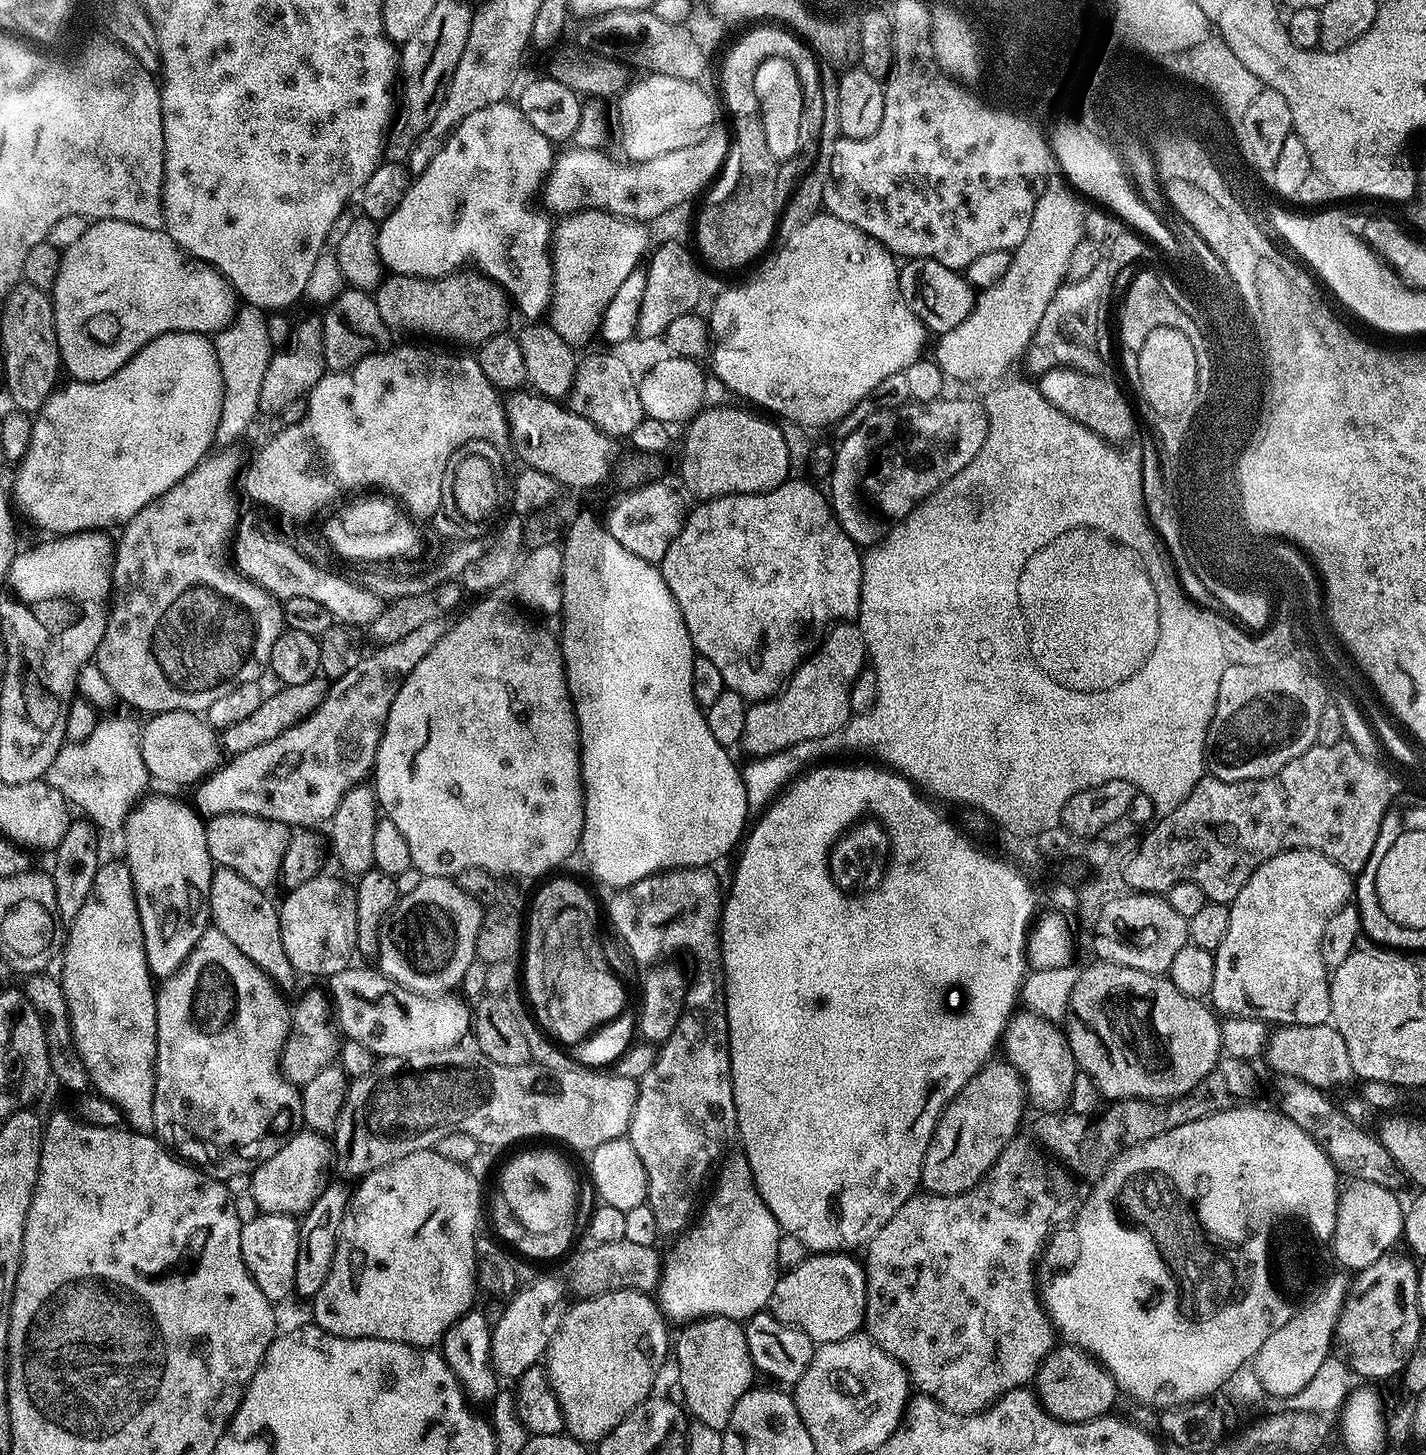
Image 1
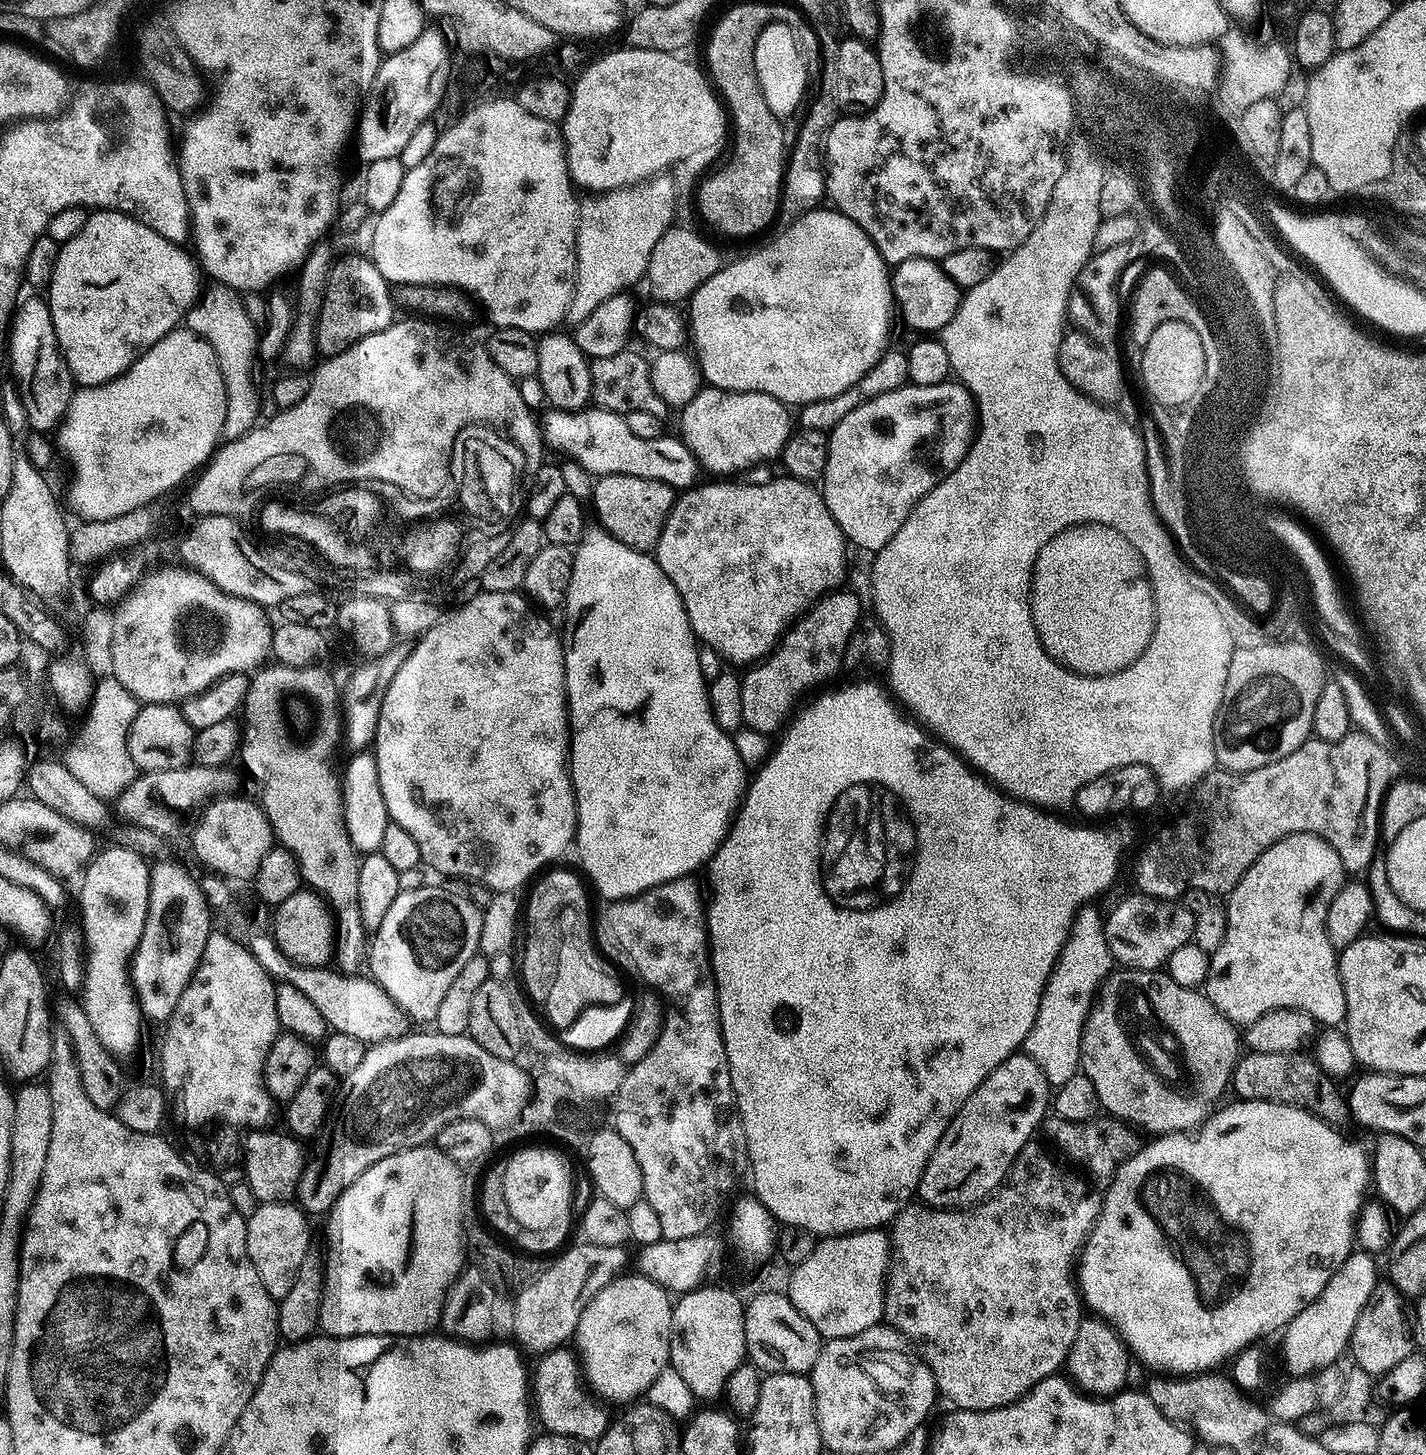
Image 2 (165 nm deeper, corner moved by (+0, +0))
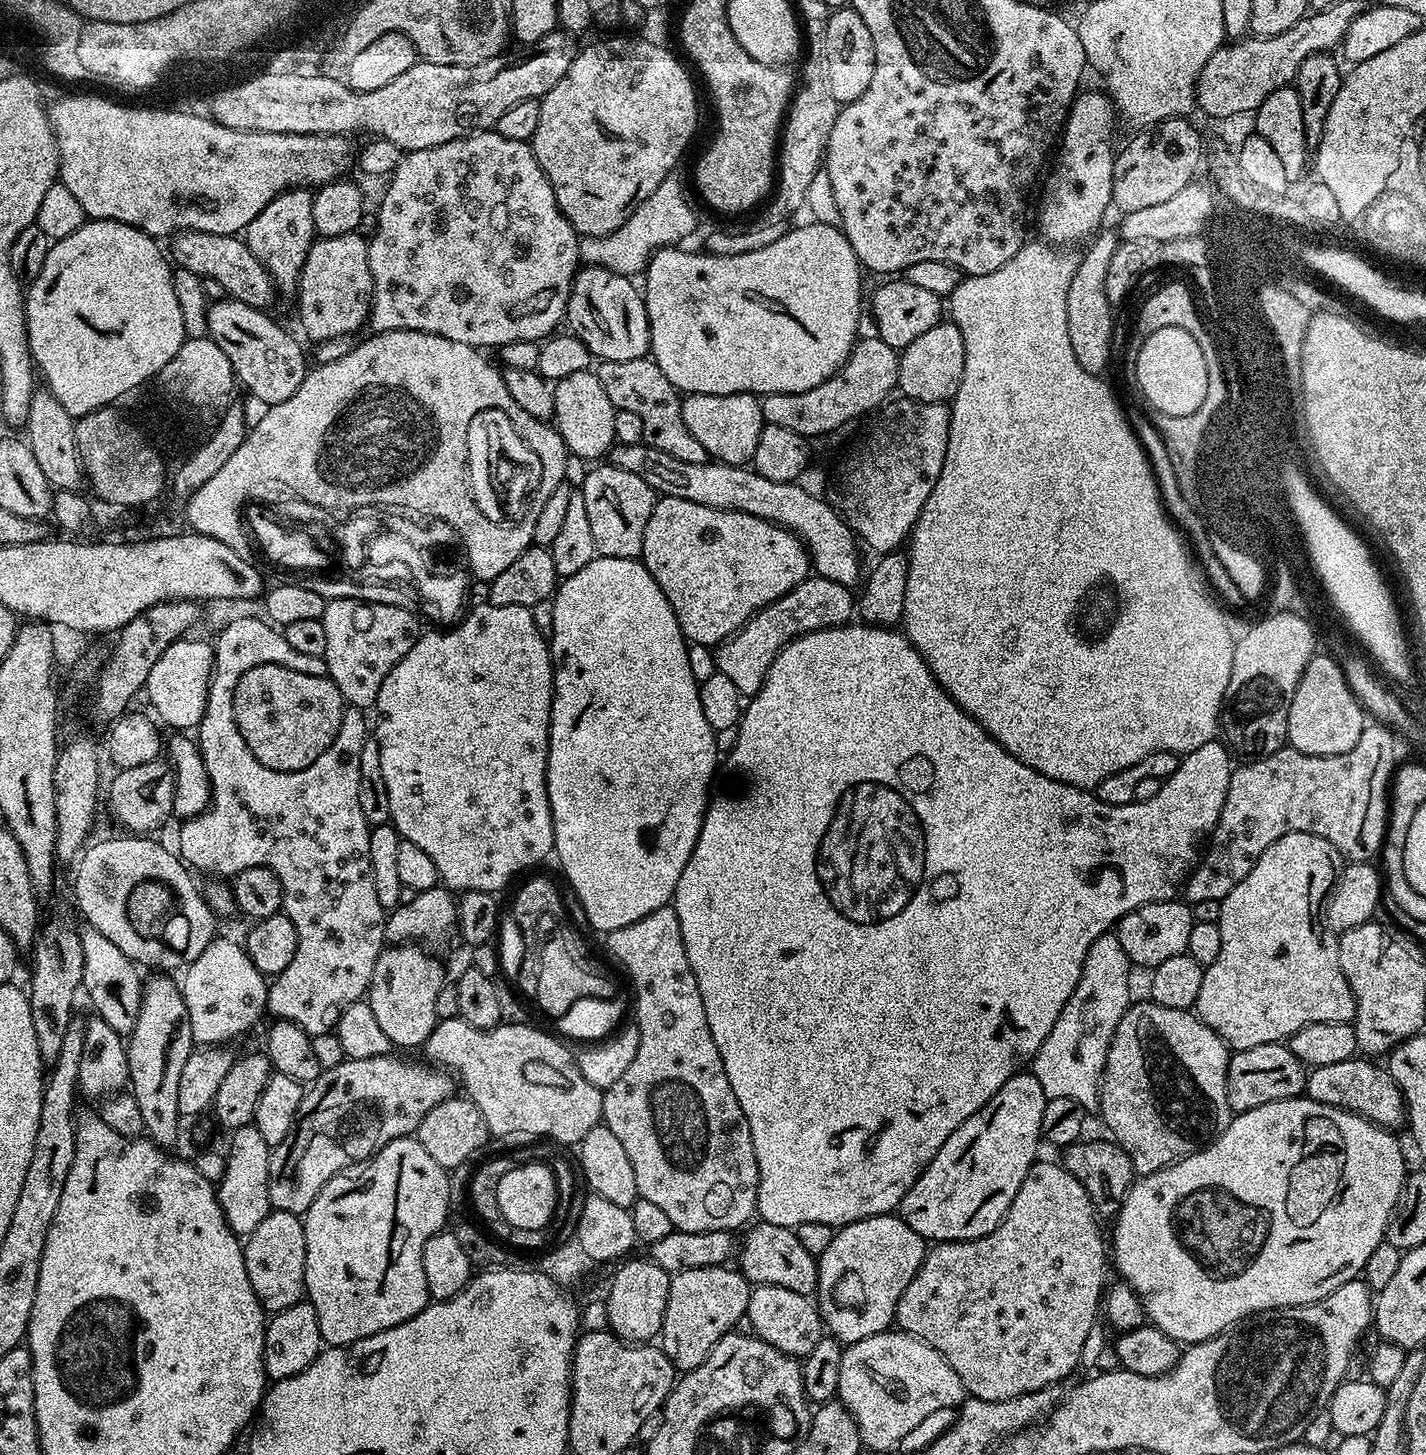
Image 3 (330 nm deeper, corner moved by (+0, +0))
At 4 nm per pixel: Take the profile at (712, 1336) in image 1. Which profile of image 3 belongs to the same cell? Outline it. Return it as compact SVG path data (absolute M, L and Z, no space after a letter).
M732 1266L719 1268L699 1268L698 1270L682 1270L672 1276L670 1294L666 1298L666 1314L660 1327L658 1337L659 1347L670 1358L670 1362L681 1373L697 1368L705 1358L714 1350L716 1343L728 1332L737 1327L739 1320L745 1319L748 1311L748 1293L750 1285L748 1279Z

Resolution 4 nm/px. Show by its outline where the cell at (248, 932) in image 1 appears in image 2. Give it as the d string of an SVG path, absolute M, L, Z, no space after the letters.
M276 941L257 942L255 952L259 952L259 965L267 971L278 984L297 988L316 1006L325 1023L335 1032L353 1035L365 1044L378 1041L394 1040L408 1030L408 1020L404 1012L381 990L375 980L363 976L346 976L344 973L322 968L303 968L295 965L281 951L277 950Z

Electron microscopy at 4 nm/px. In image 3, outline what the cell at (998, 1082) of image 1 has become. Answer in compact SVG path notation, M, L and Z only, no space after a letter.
M1021 1070L1012 1076L982 1110L970 1114L942 1142L942 1150L934 1154L934 1158L926 1166L926 1170L910 1186L900 1203L898 1215L920 1235L925 1242L943 1242L946 1240L977 1240L990 1234L1004 1220L1010 1210L1010 1202L1014 1202L1014 1194L1022 1186L1026 1174L1038 1159L1036 1147L1042 1144L1042 1110L1046 1110L1049 1099L1042 1090L1042 1082L1032 1075L1031 1071Z

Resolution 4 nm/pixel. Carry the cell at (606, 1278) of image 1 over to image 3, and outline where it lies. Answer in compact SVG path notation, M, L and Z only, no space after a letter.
M756 1222L744 1234L744 1240L742 1236L738 1244L738 1260L740 1256L738 1270L748 1279L749 1285L782 1286L794 1290L794 1294L806 1297L811 1297L817 1291L819 1282L817 1257L812 1256L810 1250L802 1246L802 1242L798 1242L793 1229Z

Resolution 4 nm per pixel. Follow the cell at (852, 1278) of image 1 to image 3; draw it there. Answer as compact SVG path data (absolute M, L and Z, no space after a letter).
M893 1213L841 1225L817 1259L816 1305L829 1335L850 1345L887 1331L895 1321L898 1299L918 1274L925 1251L925 1240Z

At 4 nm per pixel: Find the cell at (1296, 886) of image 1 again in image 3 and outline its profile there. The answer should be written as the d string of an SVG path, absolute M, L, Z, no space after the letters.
M1291 832L1278 842L1274 842L1254 862L1250 874L1230 890L1230 894L1220 901L1220 933L1222 934L1222 950L1218 958L1214 958L1212 964L1204 969L1202 978L1202 990L1198 990L1198 998L1194 1005L1194 1012L1199 1016L1202 1023L1205 1023L1210 1030L1214 1030L1225 1041L1232 1052L1250 1050L1250 1046L1266 1046L1267 1044L1279 1044L1287 1041L1289 1036L1293 1036L1302 1026L1310 1026L1314 1022L1352 1022L1356 1019L1356 995L1350 990L1346 978L1342 974L1342 966L1338 958L1338 940L1331 931L1326 930L1325 921L1322 919L1322 904L1316 901L1316 896L1327 897L1332 891L1334 883L1334 868L1332 872L1332 860L1334 853L1330 842L1326 838L1318 838L1309 832Z

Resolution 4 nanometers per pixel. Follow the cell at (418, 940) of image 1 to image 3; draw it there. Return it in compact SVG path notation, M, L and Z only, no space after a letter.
M412 942L397 943L385 947L378 962L374 962L374 974L368 984L366 999L370 1010L374 1010L374 1018L378 1018L378 1026L382 1026L386 1038L390 1038L397 1049L419 1049L436 1029L438 990L442 990L446 976L443 966L430 953Z

